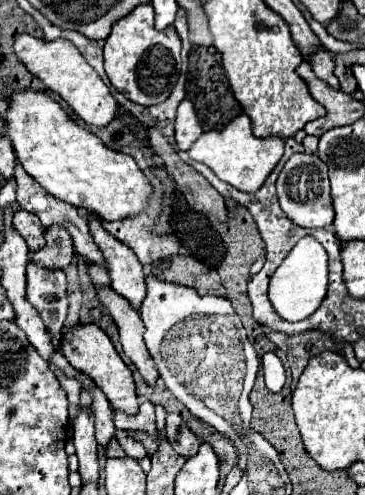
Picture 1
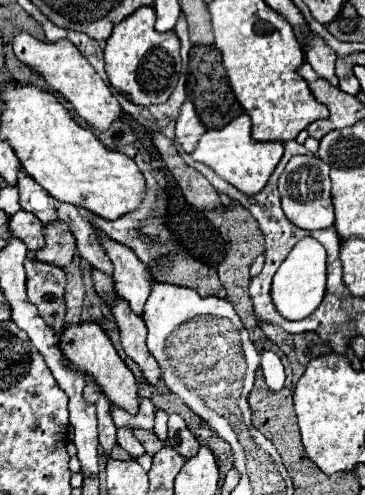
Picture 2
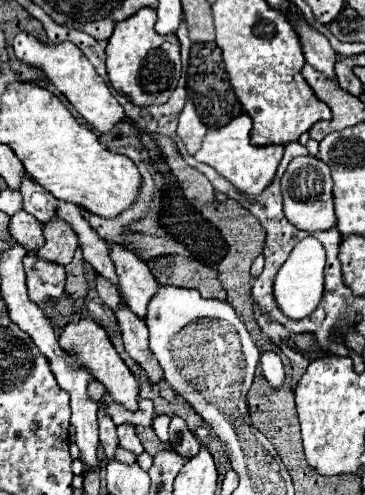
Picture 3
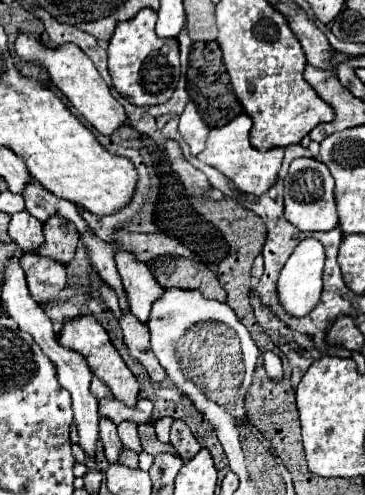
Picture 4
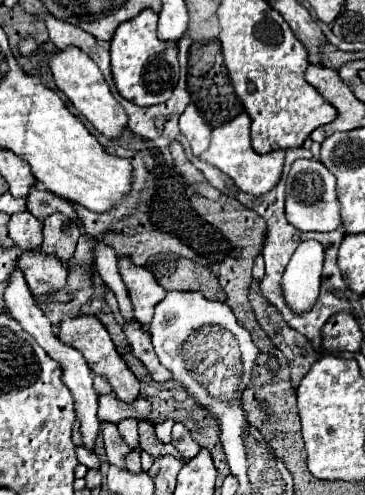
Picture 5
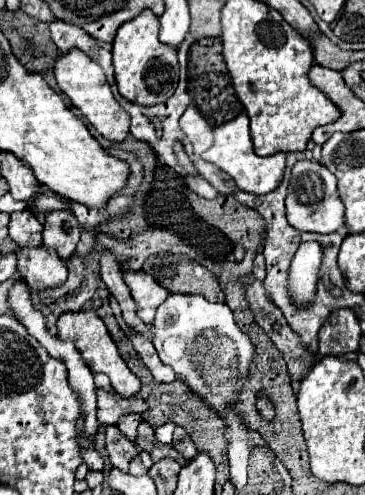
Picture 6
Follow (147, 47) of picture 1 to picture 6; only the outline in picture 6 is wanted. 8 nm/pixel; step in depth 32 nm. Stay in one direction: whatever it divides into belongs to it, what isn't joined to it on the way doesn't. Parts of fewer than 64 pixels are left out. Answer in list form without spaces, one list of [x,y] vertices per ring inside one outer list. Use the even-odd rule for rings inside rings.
[[[144,10],[136,18],[124,22],[112,42],[112,64],[118,92],[140,106],[154,106],[168,100],[178,84],[176,48],[168,48],[158,40],[158,16]]]

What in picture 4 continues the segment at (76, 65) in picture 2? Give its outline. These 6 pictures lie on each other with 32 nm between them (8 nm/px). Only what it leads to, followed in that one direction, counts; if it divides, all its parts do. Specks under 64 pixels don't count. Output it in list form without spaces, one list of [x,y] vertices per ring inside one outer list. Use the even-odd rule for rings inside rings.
[[[20,34],[14,42],[14,50],[22,60],[44,66],[46,72],[50,74],[52,84],[70,100],[70,104],[78,110],[78,114],[82,114],[100,134],[112,134],[120,124],[126,122],[124,108],[110,94],[108,84],[102,80],[102,76],[98,74],[98,70],[90,62],[90,58],[78,46],[64,44],[58,48],[48,48],[48,46],[40,44],[34,36]]]

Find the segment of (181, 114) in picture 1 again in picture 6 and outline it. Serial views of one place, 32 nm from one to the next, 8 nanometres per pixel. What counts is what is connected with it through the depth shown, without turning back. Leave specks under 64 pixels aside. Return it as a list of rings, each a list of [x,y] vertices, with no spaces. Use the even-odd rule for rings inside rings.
[[[190,104],[180,118],[180,128],[188,136],[194,146],[194,154],[202,154],[208,146],[212,146],[212,126],[200,116],[198,108]]]

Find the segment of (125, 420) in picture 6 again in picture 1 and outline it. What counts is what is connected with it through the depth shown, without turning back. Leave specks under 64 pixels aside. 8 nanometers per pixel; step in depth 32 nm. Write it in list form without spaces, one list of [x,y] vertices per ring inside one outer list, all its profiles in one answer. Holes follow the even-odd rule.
[[[116,430],[116,438],[118,438],[118,442],[120,442],[120,446],[122,446],[122,450],[126,452],[128,458],[136,458],[136,460],[140,460],[140,458],[146,456],[144,446],[142,446],[140,442],[136,442],[134,438],[130,438],[124,430]]]

